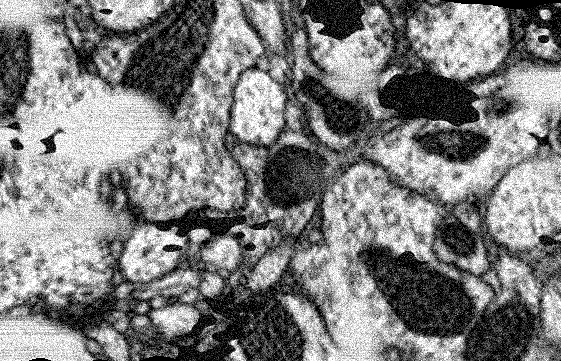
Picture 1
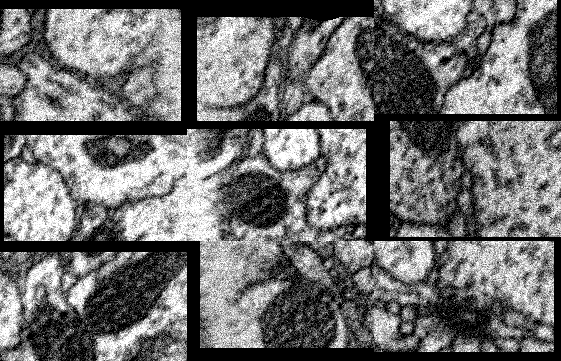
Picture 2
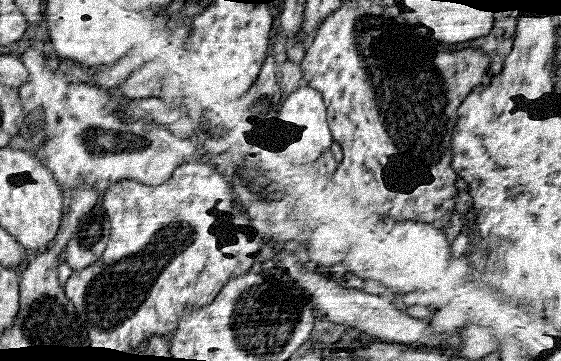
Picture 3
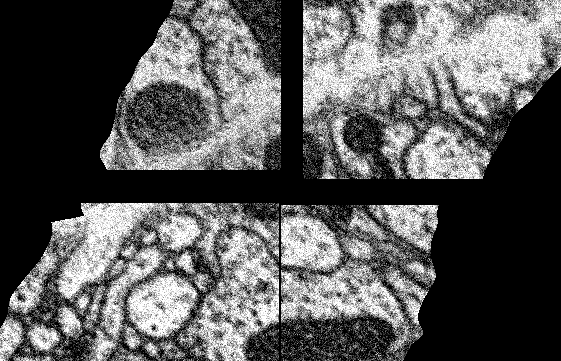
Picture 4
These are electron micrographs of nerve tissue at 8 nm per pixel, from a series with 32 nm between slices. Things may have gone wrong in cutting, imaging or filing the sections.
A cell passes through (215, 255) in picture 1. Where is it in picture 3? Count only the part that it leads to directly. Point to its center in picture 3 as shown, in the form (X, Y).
(325, 245)

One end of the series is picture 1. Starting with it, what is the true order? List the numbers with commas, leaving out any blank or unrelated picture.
1, 2, 4, 3

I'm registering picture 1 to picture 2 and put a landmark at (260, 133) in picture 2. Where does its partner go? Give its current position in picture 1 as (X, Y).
(290, 108)

